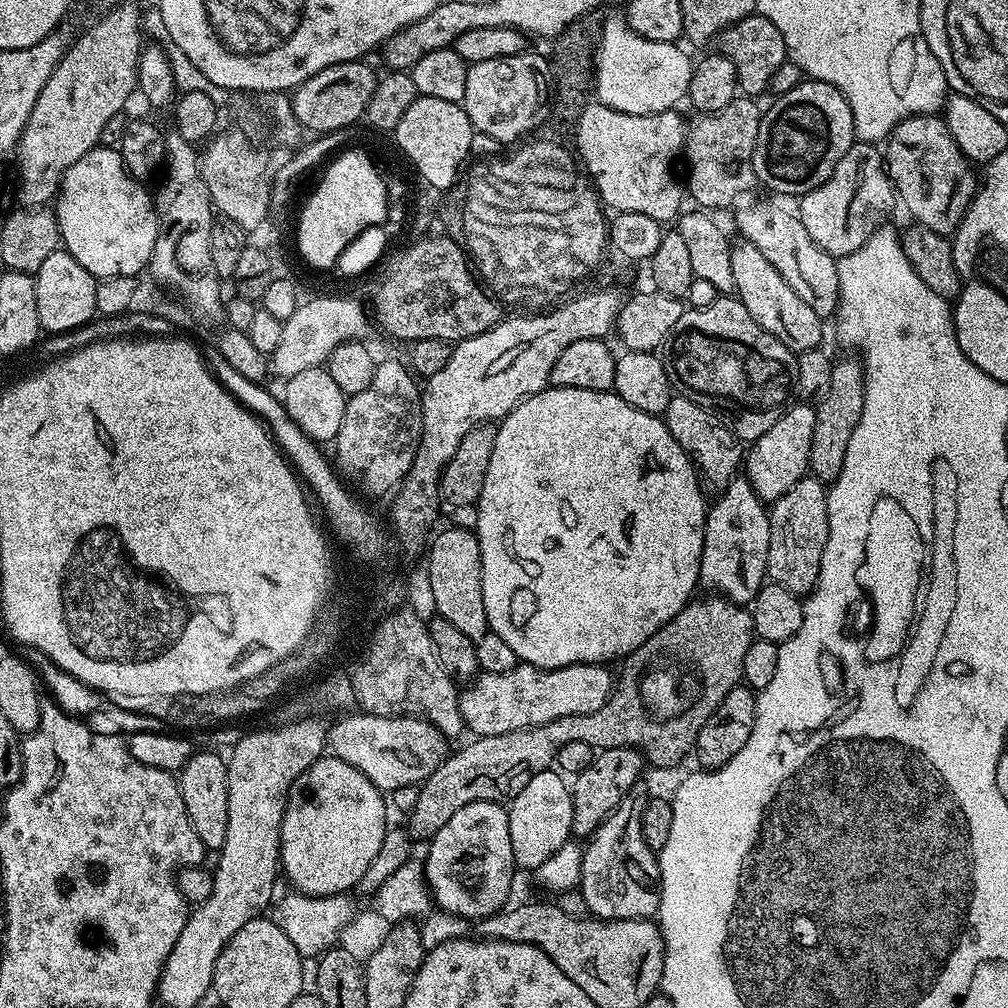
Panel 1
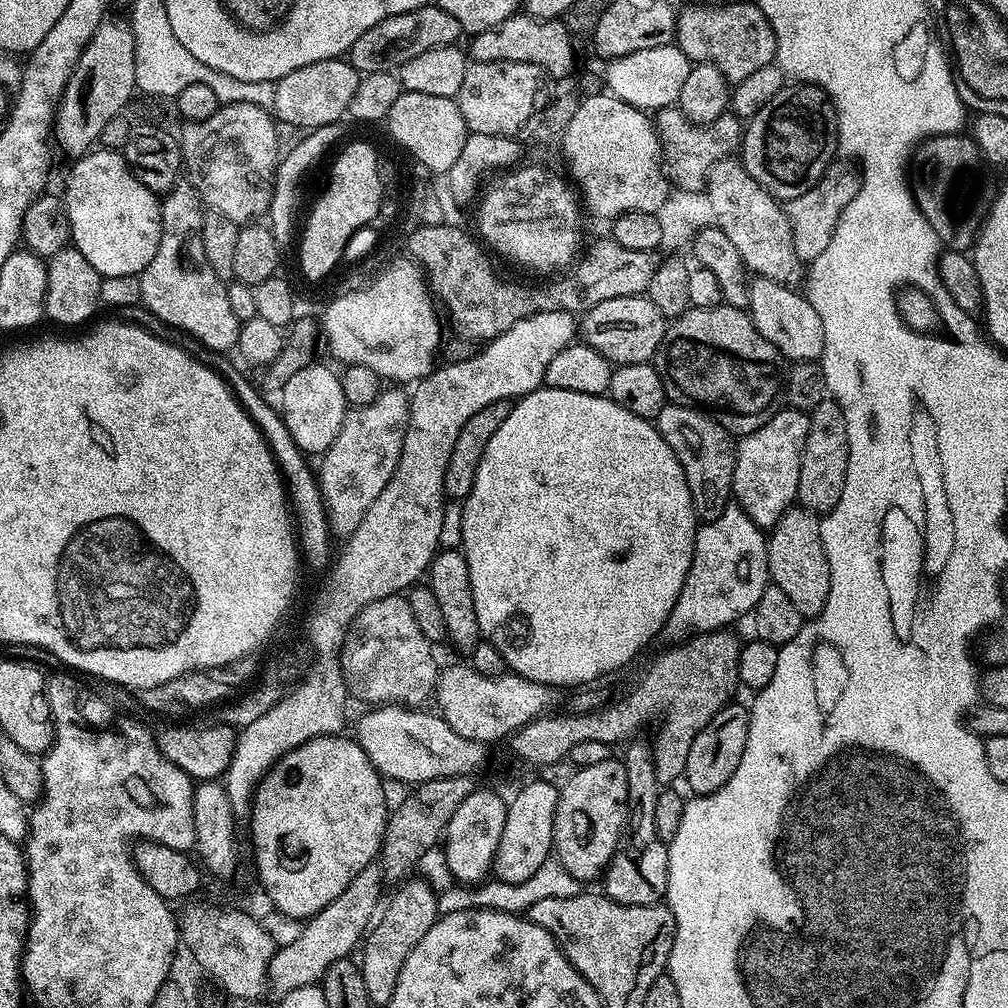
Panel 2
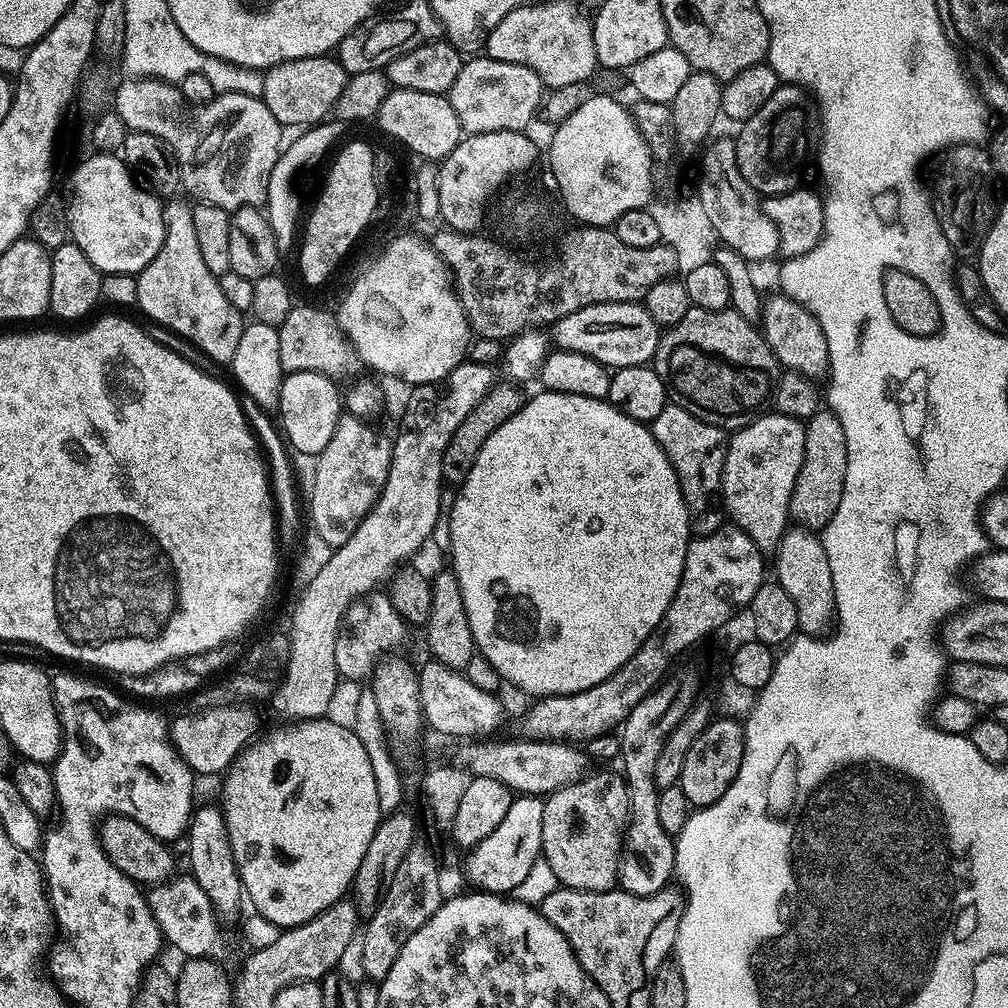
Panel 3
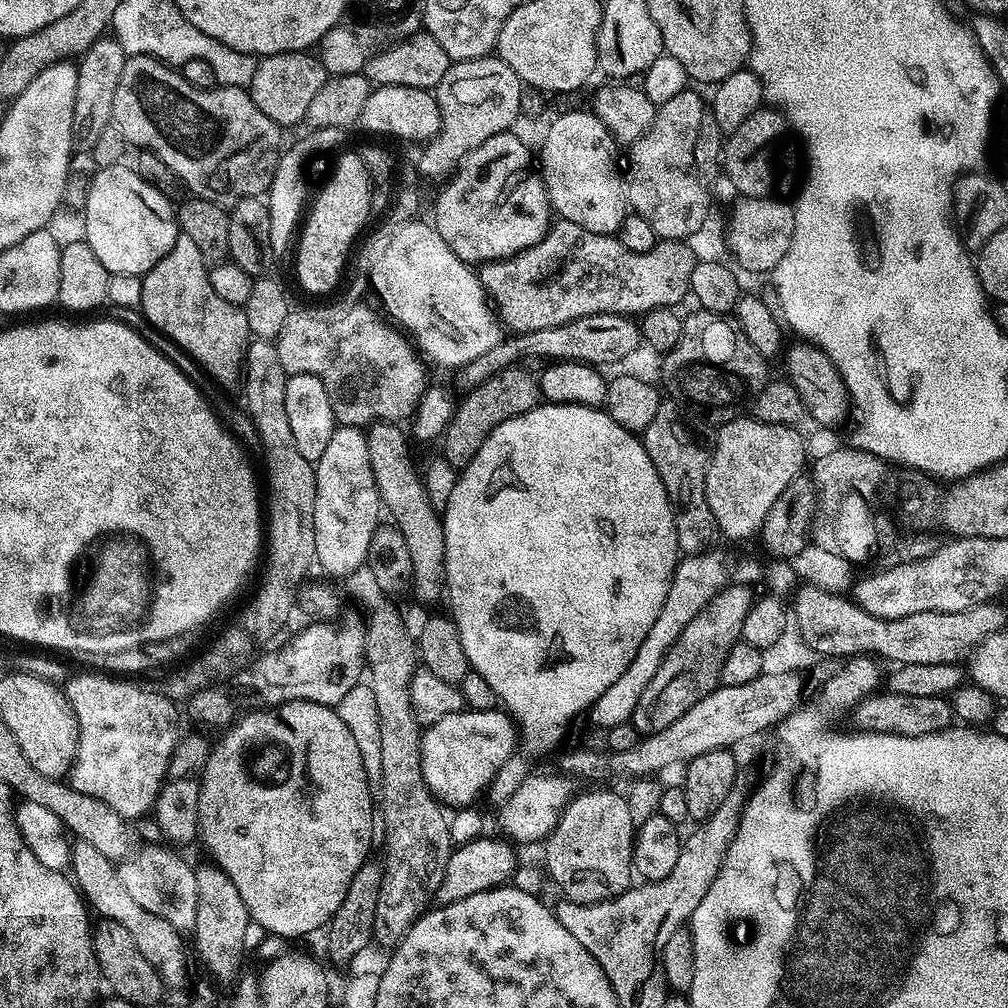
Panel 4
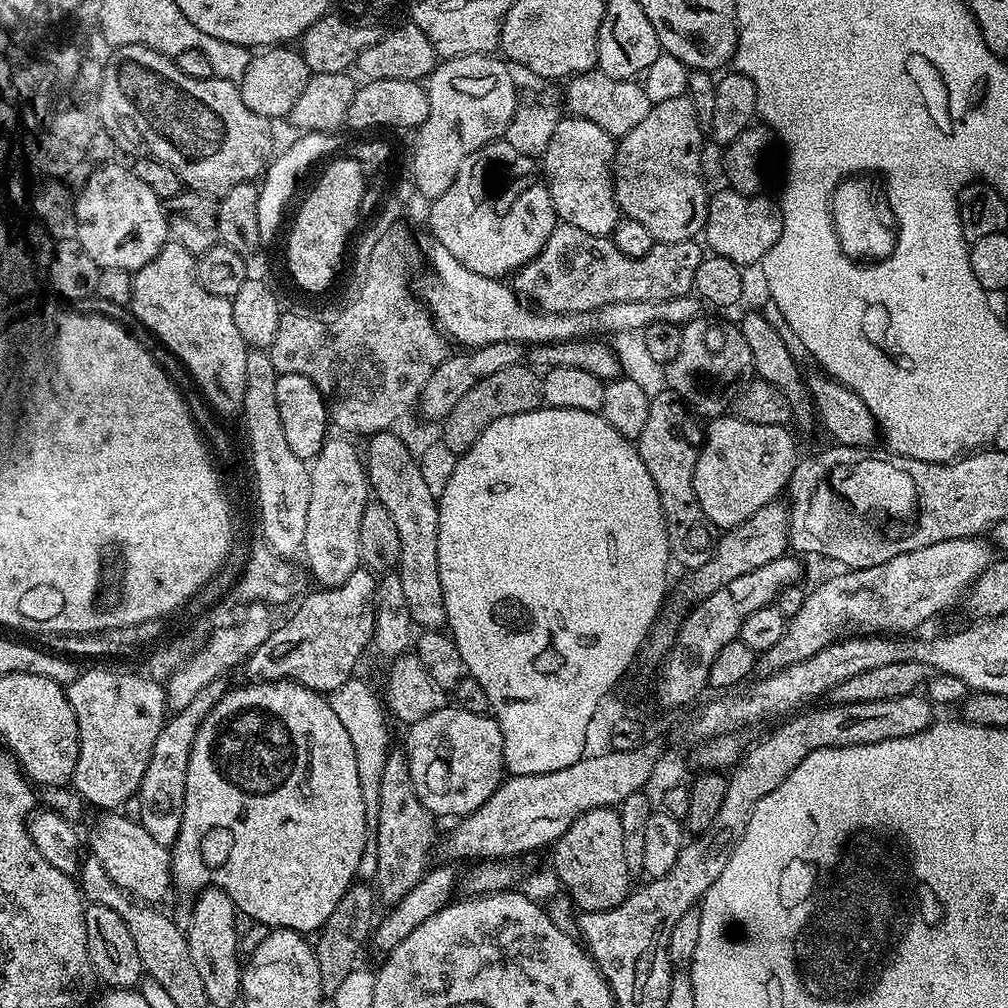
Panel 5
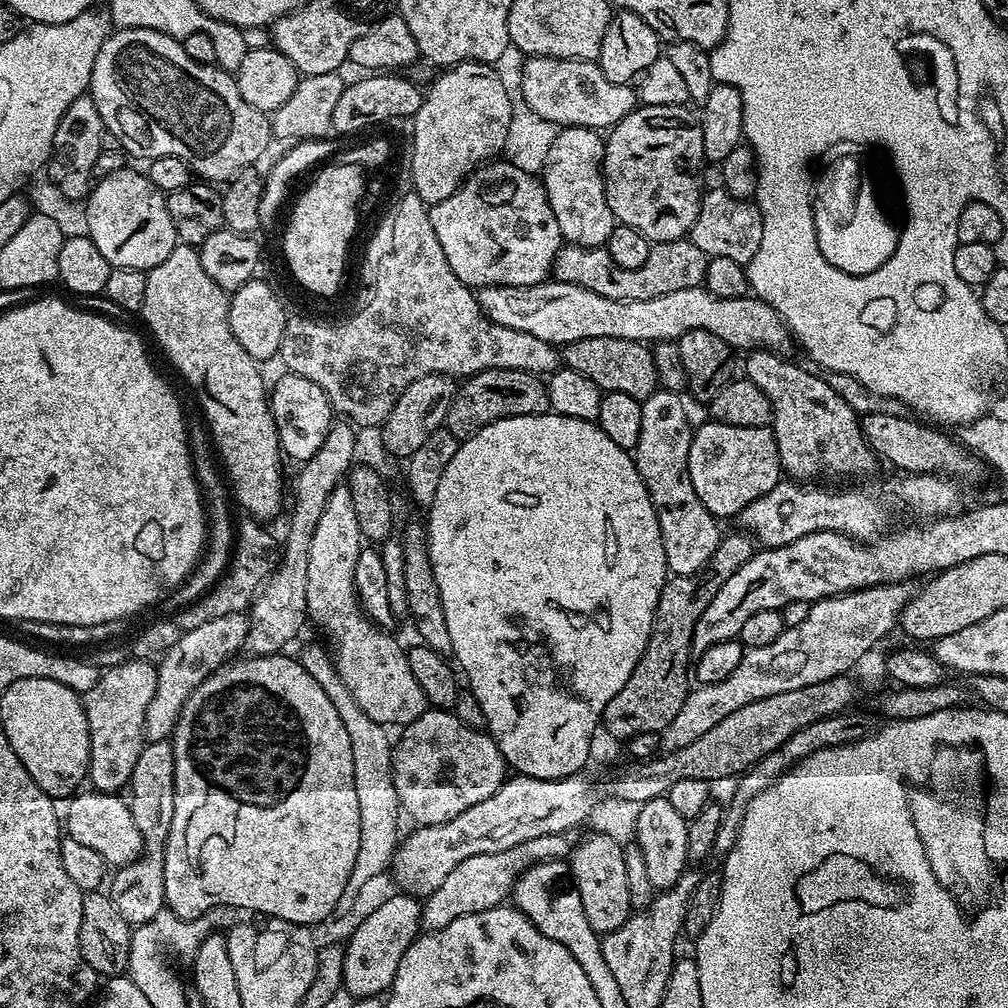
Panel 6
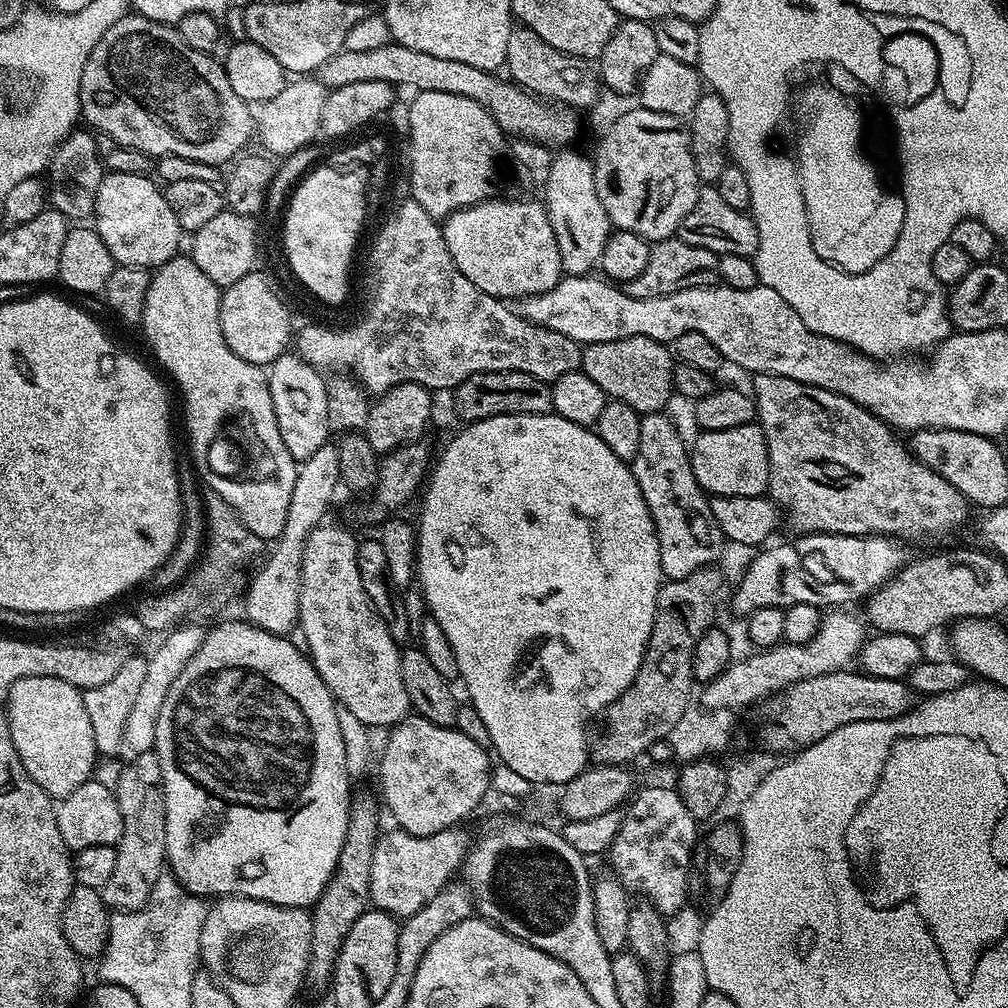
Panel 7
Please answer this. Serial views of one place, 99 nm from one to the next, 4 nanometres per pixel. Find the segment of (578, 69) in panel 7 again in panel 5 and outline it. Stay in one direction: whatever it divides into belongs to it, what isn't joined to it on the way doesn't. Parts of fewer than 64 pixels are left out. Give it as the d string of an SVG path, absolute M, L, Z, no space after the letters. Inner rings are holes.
M599 70L571 77L566 87L562 92L563 107L571 115L594 122L594 126L602 126L602 130L606 130L606 134L610 134L613 138L630 134L630 130L634 130L634 126L638 126L638 122L646 118L646 114L653 106L650 98L646 98L643 83L635 79L615 80Z

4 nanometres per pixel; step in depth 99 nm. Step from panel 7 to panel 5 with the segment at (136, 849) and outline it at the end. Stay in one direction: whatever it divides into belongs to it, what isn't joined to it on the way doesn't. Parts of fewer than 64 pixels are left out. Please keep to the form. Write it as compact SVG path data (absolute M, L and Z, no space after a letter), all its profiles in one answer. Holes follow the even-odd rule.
M186 706L182 711L169 715L164 728L154 744L150 756L150 766L140 783L138 801L140 800L140 825L154 838L154 842L171 846L176 843L182 826L184 803L186 802L186 766L188 751L192 748L198 734L196 720L192 720L192 708Z

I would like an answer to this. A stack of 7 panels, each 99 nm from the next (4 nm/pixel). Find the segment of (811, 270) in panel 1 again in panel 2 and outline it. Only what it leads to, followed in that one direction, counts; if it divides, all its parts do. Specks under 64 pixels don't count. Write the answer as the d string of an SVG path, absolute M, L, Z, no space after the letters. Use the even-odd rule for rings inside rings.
M737 157L722 159L711 168L705 181L704 198L715 225L731 240L751 273L786 285L791 285L799 272L801 275L787 211L755 182Z

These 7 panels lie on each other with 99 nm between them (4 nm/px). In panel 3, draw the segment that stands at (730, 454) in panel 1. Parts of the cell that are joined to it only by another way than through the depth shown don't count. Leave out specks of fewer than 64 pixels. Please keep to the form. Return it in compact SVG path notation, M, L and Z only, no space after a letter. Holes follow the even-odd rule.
M674 403L664 405L662 414L658 414L658 418L654 418L650 422L650 427L654 438L658 442L658 446L662 446L662 450L666 454L666 458L670 462L670 466L674 466L674 474L678 478L678 486L682 490L682 498L686 502L689 513L692 517L690 520L692 531L696 536L709 536L714 534L722 526L722 516L712 509L712 499L717 499L720 491L720 479L722 478L722 466L726 458L726 450L728 449L728 436L725 429L718 426L710 426L706 422L702 422L698 418L694 418L694 414L690 414L687 410L682 410L682 406Z

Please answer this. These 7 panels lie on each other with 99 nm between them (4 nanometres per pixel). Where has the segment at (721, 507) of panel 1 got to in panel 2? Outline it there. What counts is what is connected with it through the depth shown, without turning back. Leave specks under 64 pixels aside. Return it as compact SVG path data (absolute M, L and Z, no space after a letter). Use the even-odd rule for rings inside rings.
M729 503L726 510L718 518L701 523L696 529L696 545L690 562L690 570L686 574L686 582L682 586L682 594L678 594L678 602L674 602L674 610L670 610L664 629L659 639L664 642L679 642L697 632L719 632L732 626L735 620L749 615L756 607L758 598L762 598L762 590L768 587L768 542L765 529L759 528L752 519L740 509L740 505Z

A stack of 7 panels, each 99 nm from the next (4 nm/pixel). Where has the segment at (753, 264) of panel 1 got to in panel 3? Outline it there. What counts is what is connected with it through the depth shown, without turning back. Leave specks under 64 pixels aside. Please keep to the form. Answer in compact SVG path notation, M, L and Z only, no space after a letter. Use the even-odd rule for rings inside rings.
M777 294L763 301L762 331L764 340L775 354L781 369L807 376L813 382L819 381L819 376L829 375L830 350L826 342L826 334L822 326L818 326L818 318L814 318L810 310L806 310L789 296Z

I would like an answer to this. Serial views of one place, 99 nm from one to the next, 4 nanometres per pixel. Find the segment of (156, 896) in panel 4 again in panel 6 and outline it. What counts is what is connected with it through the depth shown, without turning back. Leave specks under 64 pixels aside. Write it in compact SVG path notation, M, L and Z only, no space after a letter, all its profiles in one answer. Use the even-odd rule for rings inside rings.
M80 790L67 801L68 820L66 816L66 832L74 842L83 842L90 846L90 850L102 854L102 858L109 866L123 866L134 862L144 851L142 834L138 834L138 825L134 823L134 814L128 809L127 799L114 792L97 792L95 790Z

